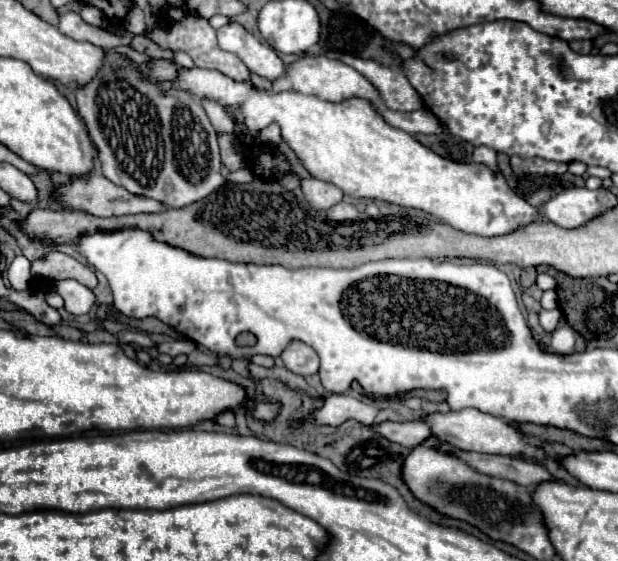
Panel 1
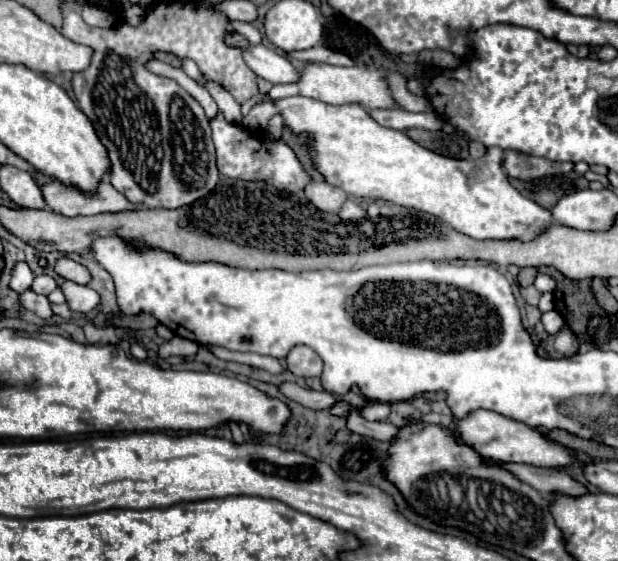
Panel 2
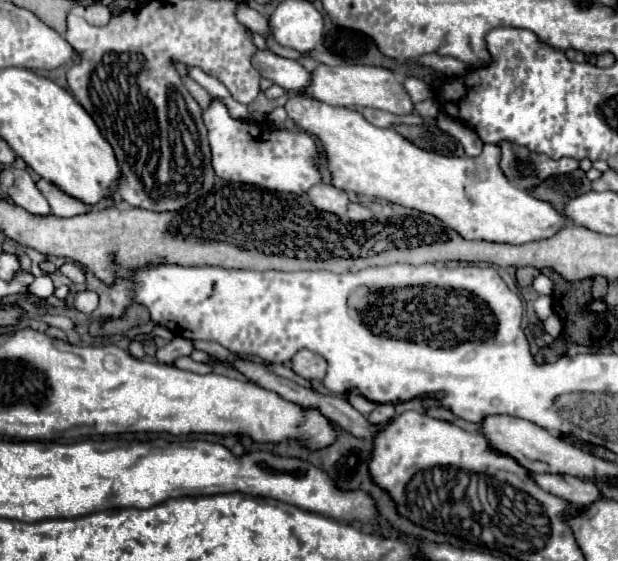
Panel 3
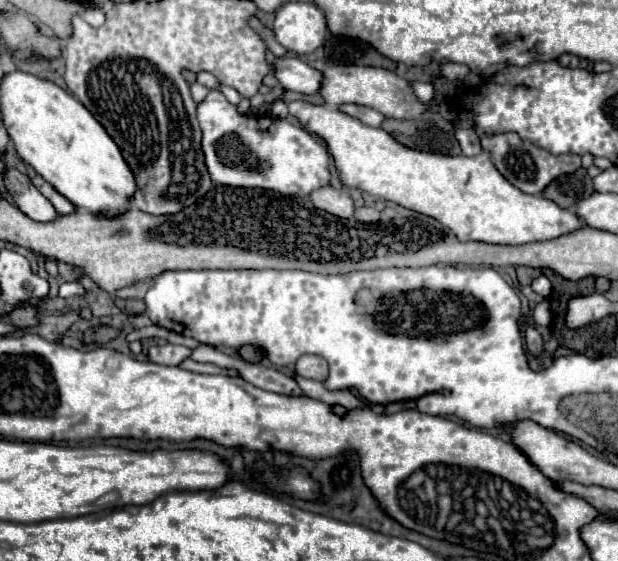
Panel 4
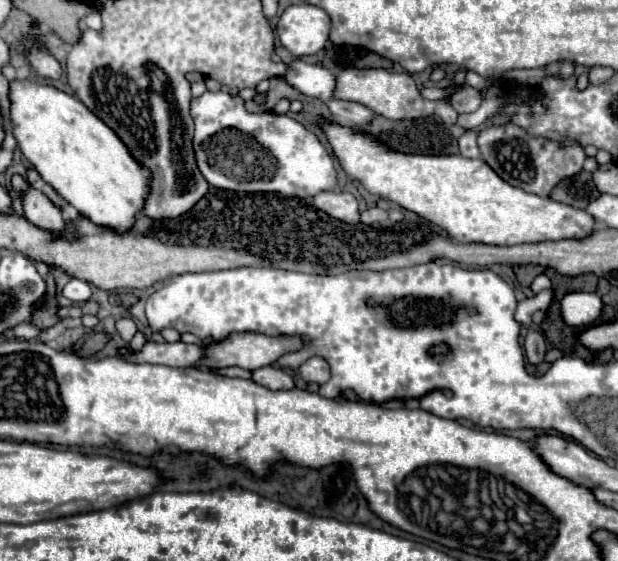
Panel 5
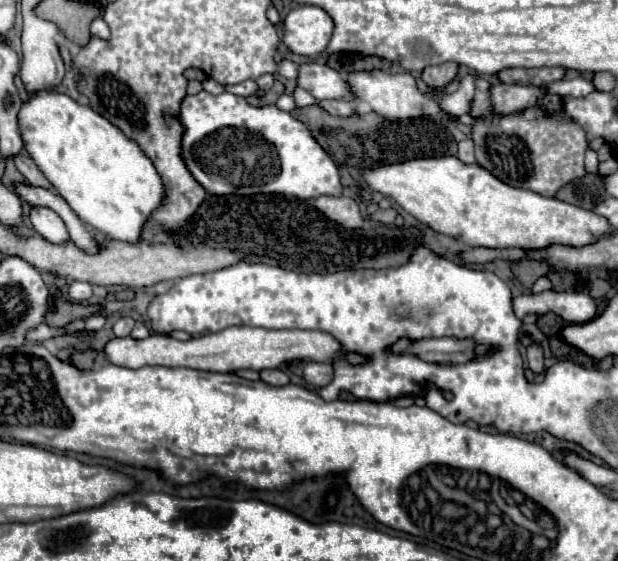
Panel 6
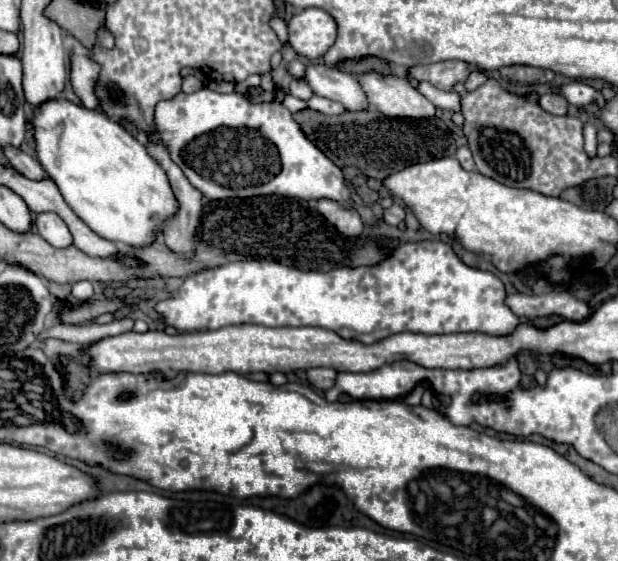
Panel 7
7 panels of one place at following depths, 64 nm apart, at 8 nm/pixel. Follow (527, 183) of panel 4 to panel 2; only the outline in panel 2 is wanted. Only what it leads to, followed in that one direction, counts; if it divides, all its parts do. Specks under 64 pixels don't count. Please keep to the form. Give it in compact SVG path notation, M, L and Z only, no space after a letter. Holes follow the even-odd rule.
M506 150L504 168L510 178L530 182L530 180L538 180L550 174L568 174L570 170L574 170L574 164L572 162L552 162L552 160L544 160L538 156L528 156L524 152Z

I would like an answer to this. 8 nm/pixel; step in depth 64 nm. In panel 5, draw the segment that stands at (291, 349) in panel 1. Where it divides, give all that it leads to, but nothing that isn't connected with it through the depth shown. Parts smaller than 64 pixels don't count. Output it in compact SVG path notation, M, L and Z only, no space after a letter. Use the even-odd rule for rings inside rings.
M312 356L300 366L300 376L306 382L316 382L316 384L326 384L330 380L330 366L324 358Z

